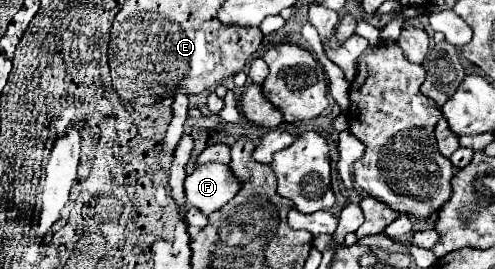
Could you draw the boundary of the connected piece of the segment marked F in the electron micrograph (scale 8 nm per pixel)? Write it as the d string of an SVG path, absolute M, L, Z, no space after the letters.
M199 164L185 178L185 198L191 206L209 216L221 210L241 188L240 182L228 165Z

